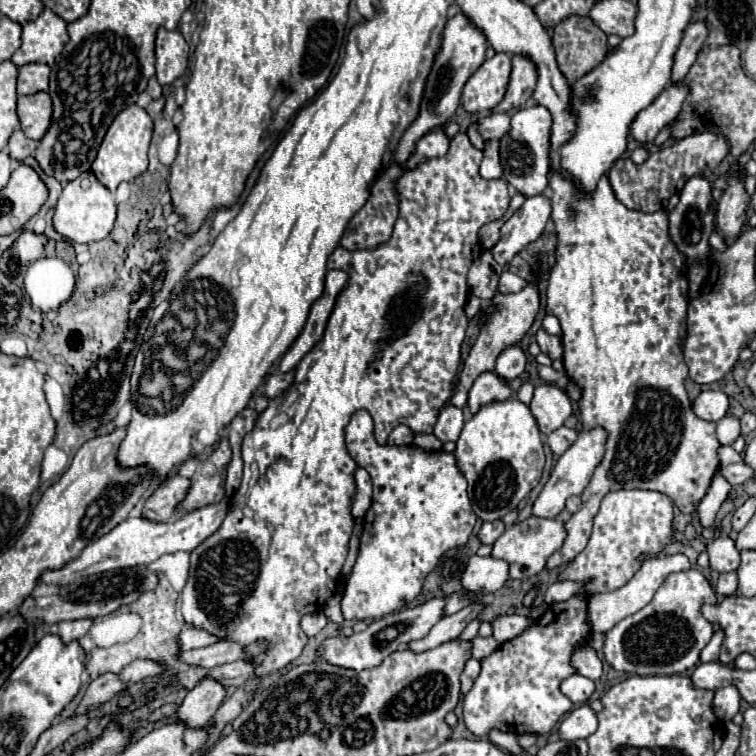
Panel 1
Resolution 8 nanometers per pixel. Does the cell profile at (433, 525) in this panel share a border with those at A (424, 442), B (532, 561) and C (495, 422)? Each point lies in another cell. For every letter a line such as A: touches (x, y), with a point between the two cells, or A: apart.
A: touches (426, 451)
B: apart
C: touches (466, 485)

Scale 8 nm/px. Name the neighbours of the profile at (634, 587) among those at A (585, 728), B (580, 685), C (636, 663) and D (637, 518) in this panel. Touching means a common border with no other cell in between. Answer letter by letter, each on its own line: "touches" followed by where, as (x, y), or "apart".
A: apart
B: apart
C: touches (643, 605)
D: touches (629, 579)

